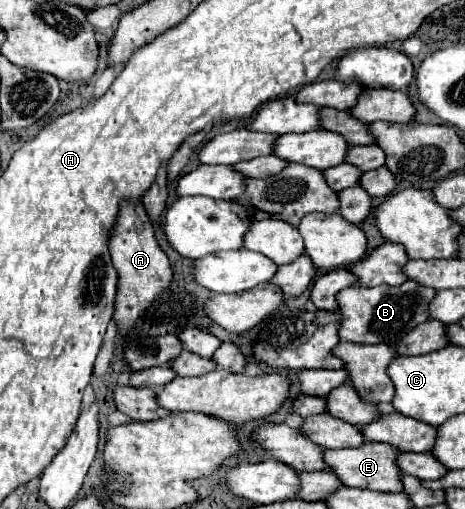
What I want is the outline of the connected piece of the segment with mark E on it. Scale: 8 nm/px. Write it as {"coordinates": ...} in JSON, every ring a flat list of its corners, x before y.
{"coordinates":[[363,443,361,447,355,447,355,449,325,449,323,461,345,487,399,493,403,491,403,485,401,485,401,471,397,469,397,463,395,463,397,455,399,455,397,449,389,449,389,445]]}

